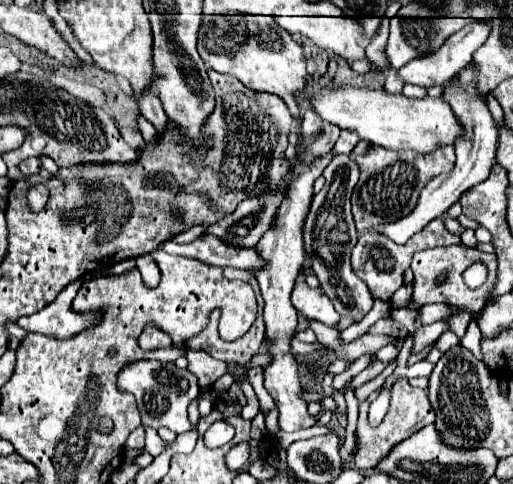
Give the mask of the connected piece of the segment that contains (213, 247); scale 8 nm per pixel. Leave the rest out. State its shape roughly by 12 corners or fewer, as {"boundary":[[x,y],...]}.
{"boundary":[[210,237],[192,243],[167,241],[169,254],[206,265],[258,271],[266,261],[256,247],[238,247]]}

